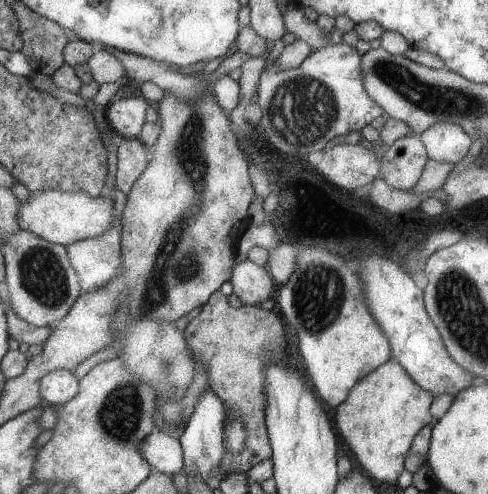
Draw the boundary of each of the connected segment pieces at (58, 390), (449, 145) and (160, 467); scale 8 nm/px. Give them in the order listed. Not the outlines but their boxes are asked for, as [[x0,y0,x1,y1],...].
[[42,370,81,404],[419,122,472,162],[140,429,184,476]]

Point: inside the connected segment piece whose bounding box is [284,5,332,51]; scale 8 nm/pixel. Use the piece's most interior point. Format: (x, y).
(303, 28)

